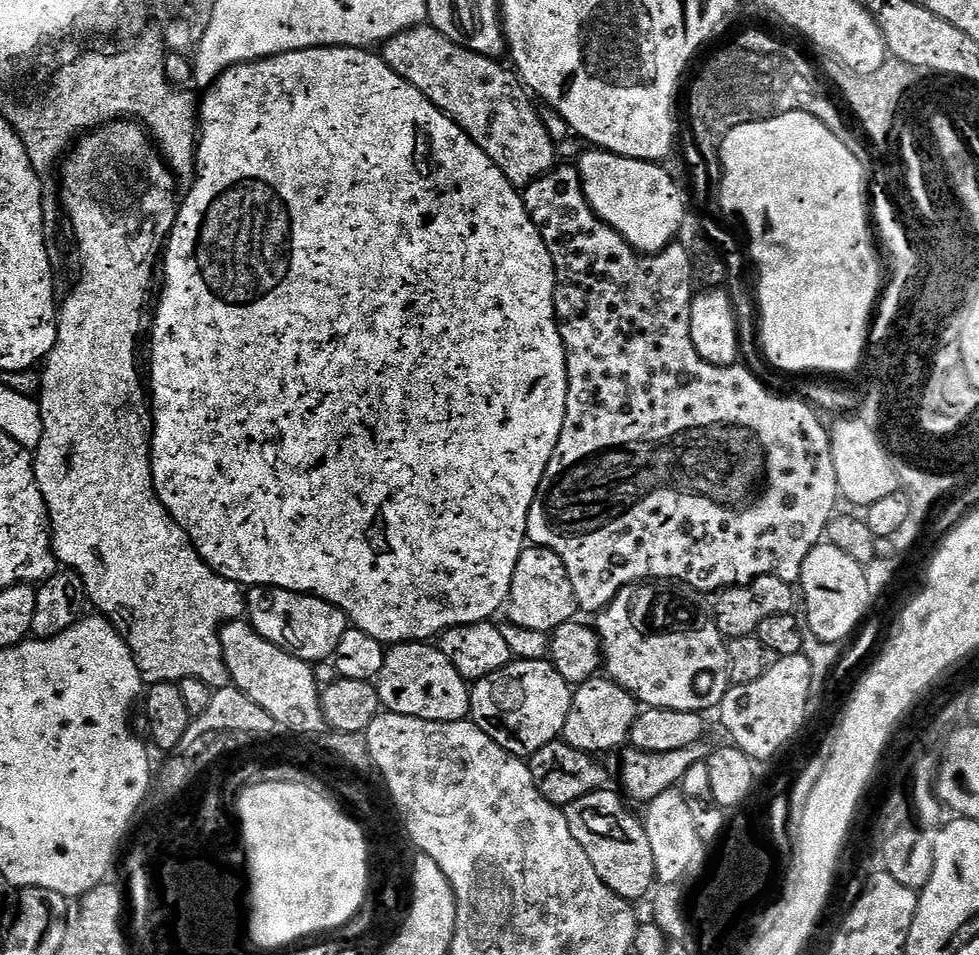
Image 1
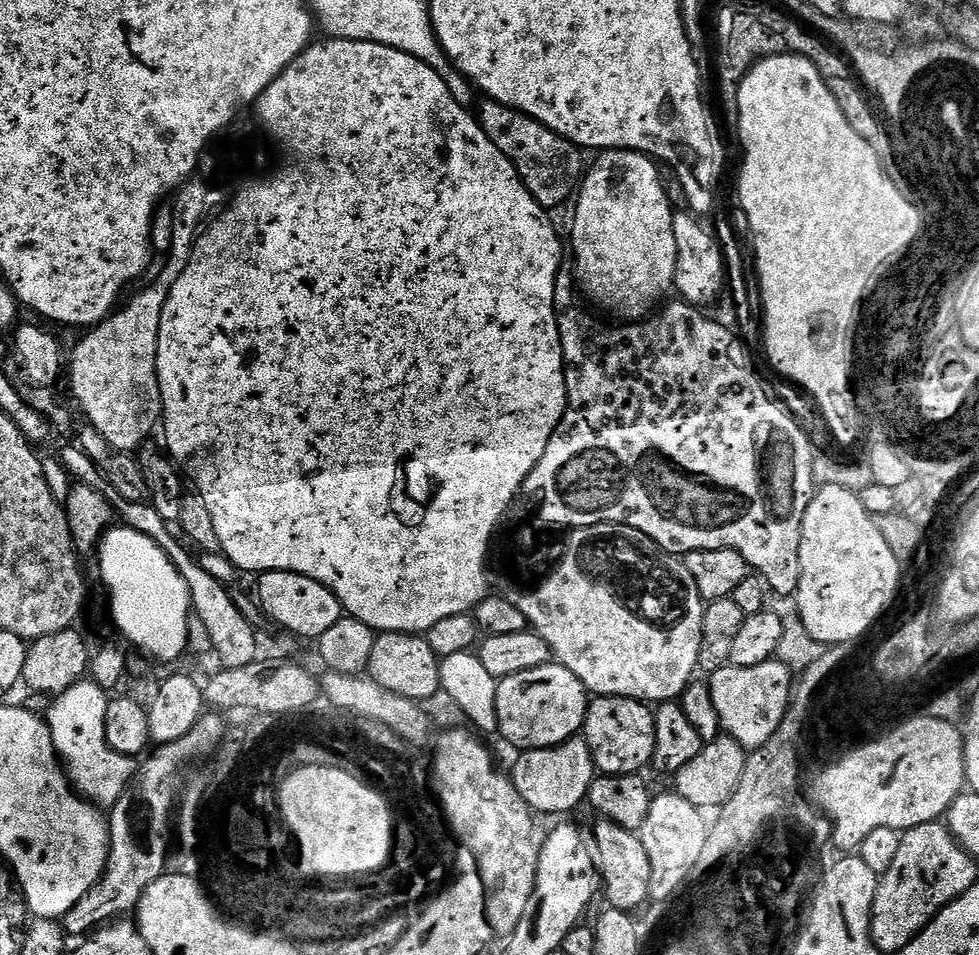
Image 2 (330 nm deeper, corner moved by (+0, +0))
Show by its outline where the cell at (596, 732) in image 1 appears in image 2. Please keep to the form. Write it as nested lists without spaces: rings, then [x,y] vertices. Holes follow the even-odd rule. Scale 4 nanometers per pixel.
[[[573,738],[561,744],[555,744],[553,748],[529,748],[521,751],[517,764],[510,771],[513,786],[518,790],[520,797],[528,803],[529,809],[536,814],[574,811],[580,803],[583,805],[587,801],[588,791],[597,775],[596,763],[593,762],[590,754],[590,746],[582,738]]]

